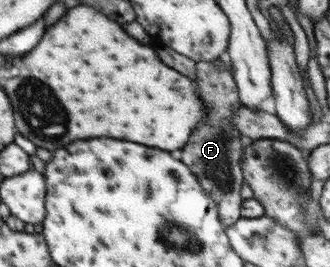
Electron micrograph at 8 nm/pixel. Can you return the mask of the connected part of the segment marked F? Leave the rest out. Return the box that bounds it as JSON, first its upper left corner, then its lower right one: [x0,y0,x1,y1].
[181,54,252,227]

